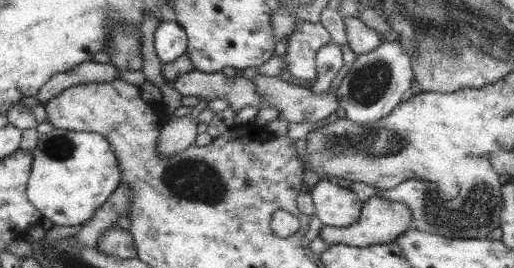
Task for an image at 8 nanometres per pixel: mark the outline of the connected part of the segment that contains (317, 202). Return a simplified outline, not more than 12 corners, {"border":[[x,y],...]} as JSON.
{"border":[[332,179],[307,189],[324,226],[357,220],[364,204]]}

